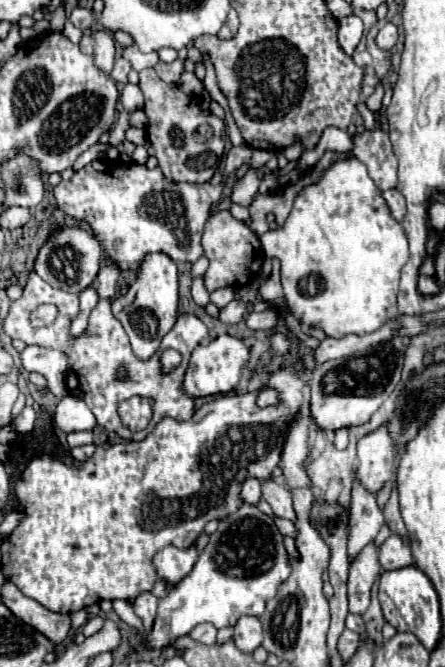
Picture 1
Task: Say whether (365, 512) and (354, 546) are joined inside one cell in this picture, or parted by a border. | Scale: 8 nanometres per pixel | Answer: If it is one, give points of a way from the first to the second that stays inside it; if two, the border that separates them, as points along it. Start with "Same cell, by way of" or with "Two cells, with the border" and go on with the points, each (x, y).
Same cell, by way of (362, 529)

